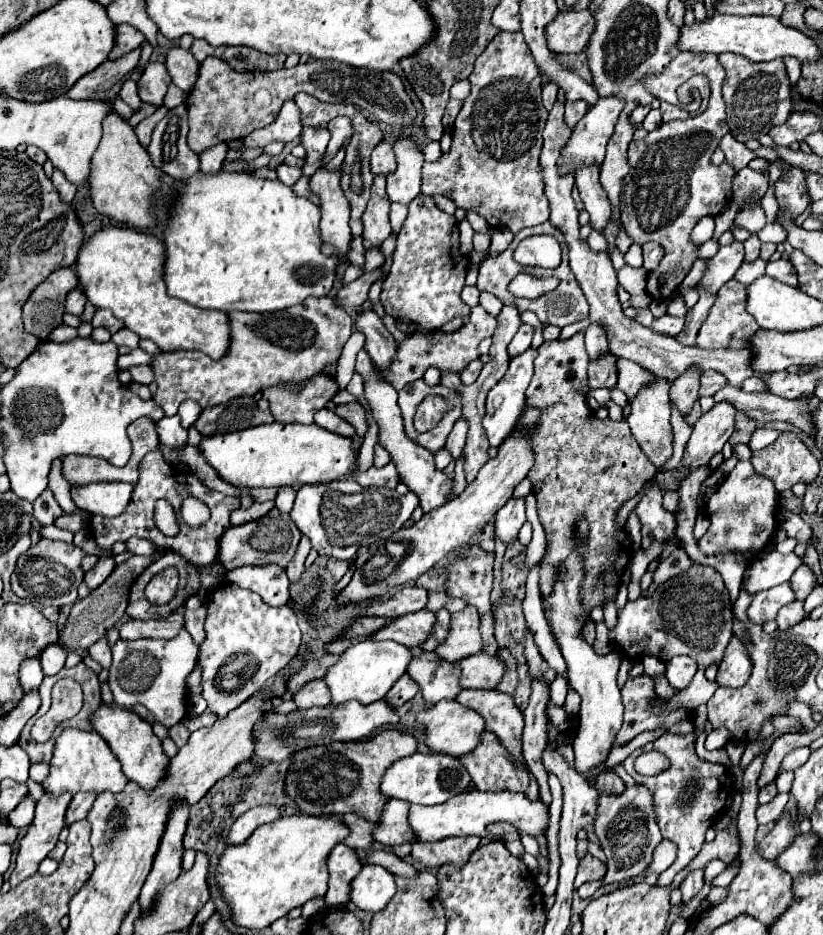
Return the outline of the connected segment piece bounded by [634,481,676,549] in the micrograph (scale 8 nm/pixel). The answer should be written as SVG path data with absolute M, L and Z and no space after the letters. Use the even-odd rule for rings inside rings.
M646 481L642 487L642 499L636 503L636 515L642 523L642 549L648 549L652 541L672 541L676 539L674 513L662 507L662 491L654 483Z

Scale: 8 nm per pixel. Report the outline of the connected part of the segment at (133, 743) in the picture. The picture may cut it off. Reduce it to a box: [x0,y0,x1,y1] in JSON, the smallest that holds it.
[88,701,168,789]

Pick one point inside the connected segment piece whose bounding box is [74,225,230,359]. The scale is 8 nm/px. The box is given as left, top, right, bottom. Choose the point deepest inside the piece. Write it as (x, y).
(119, 268)

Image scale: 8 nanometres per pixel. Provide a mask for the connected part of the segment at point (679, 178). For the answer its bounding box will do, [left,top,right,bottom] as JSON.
[620,55,736,301]

